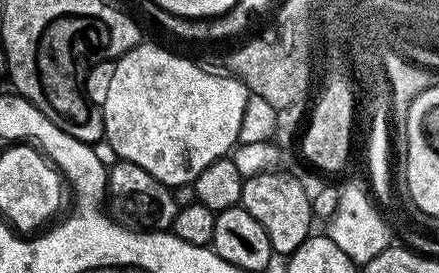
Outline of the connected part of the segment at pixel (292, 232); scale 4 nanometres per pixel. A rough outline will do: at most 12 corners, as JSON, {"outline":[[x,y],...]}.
{"outline":[[279,171],[242,183],[275,254],[311,236],[311,194]]}

